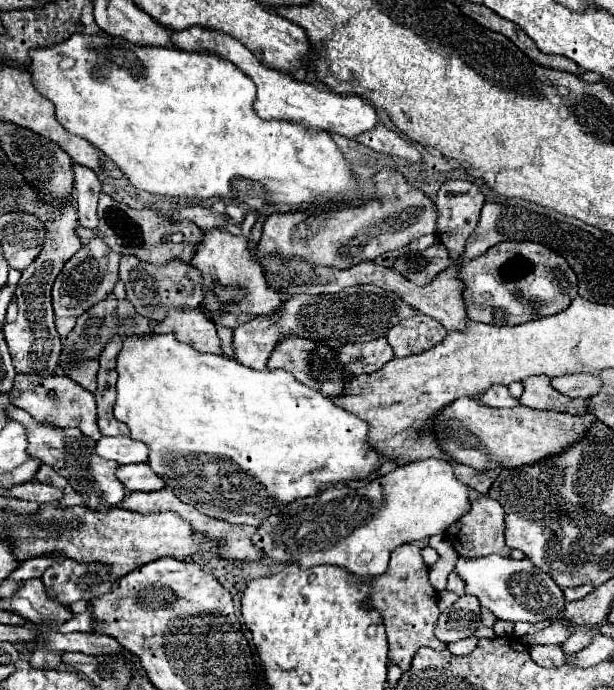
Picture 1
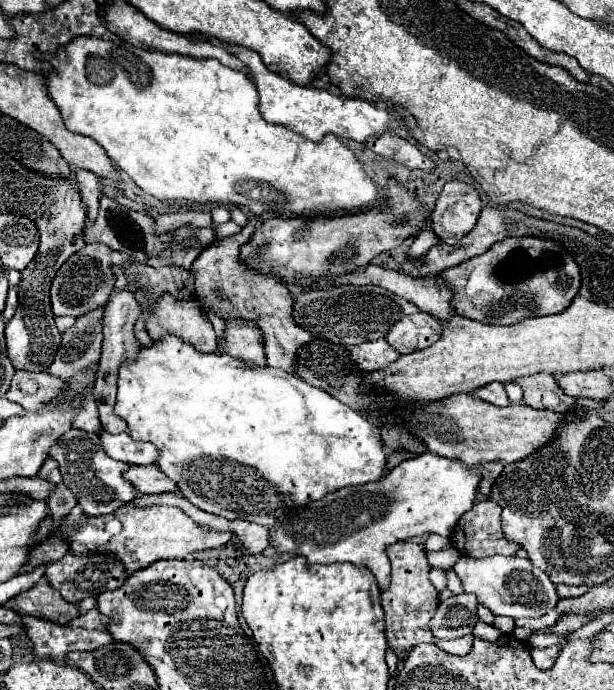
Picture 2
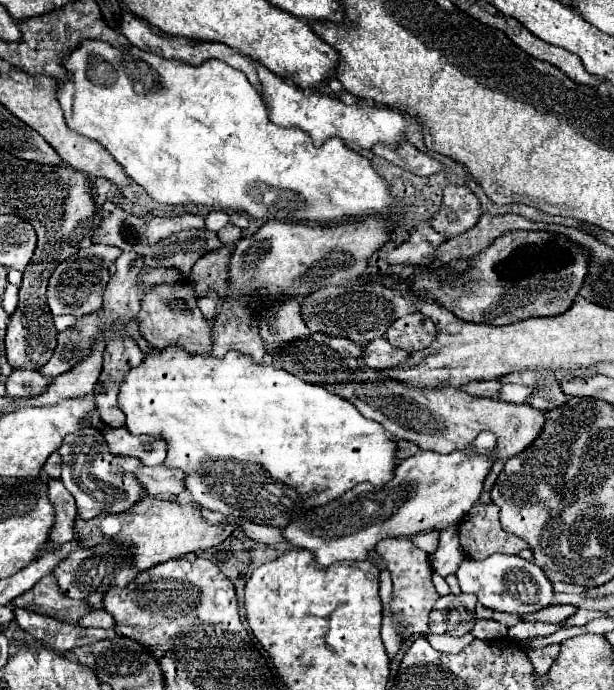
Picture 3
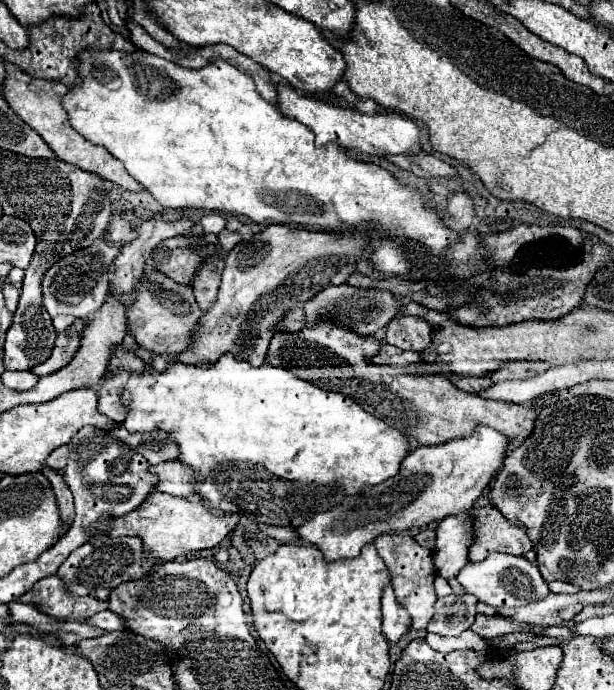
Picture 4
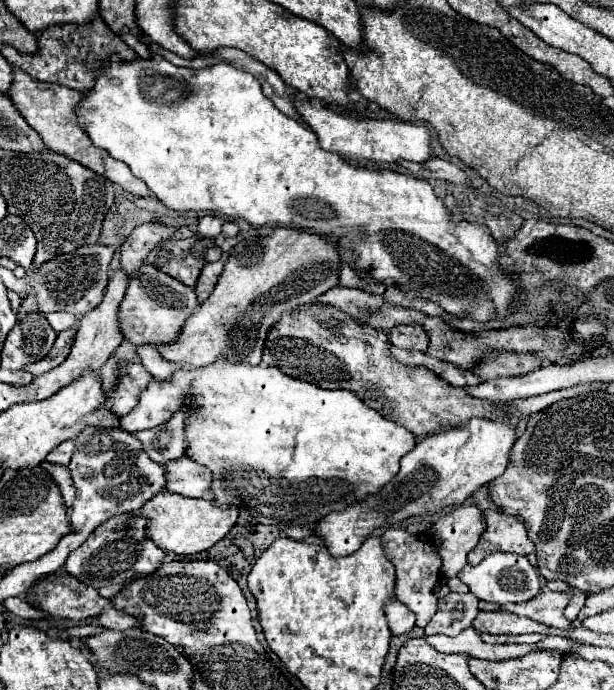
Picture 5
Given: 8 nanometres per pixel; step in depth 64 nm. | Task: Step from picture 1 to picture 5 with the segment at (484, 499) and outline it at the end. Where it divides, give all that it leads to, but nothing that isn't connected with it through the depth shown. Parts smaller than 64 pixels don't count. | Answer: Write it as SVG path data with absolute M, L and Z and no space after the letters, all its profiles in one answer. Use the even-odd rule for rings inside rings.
M484 510L482 516L486 522L486 528L476 548L468 554L470 564L482 562L492 552L512 552L512 554L524 554L524 556L534 552L534 544L526 536L526 528L522 522L496 510Z

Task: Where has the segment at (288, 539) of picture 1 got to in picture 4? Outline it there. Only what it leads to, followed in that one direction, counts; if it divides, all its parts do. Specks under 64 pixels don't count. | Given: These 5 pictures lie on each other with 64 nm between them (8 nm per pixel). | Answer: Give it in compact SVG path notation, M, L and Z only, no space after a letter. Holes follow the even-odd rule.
M476 426L474 434L464 440L452 440L442 446L420 446L402 460L400 472L394 478L380 486L364 486L360 494L346 496L330 510L314 514L294 528L296 536L314 544L324 554L326 562L334 562L340 558L356 558L360 550L380 534L416 530L434 520L456 516L470 510L492 476L498 474L506 446L508 440L504 434L488 426ZM386 584L382 594L382 634L388 644L396 644L400 636L404 636L408 630L410 630L410 618L396 602L392 586Z

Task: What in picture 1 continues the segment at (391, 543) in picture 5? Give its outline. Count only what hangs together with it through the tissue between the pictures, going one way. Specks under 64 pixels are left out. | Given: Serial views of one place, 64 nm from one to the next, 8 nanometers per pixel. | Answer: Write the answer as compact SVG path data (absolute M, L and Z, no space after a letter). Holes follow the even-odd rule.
M404 544L392 552L390 566L382 576L366 576L362 582L370 584L368 604L380 612L386 638L388 638L388 660L406 672L412 664L414 654L420 646L430 646L444 650L446 644L434 636L434 626L438 622L438 592L428 582L428 566L420 558L420 548L416 544Z

